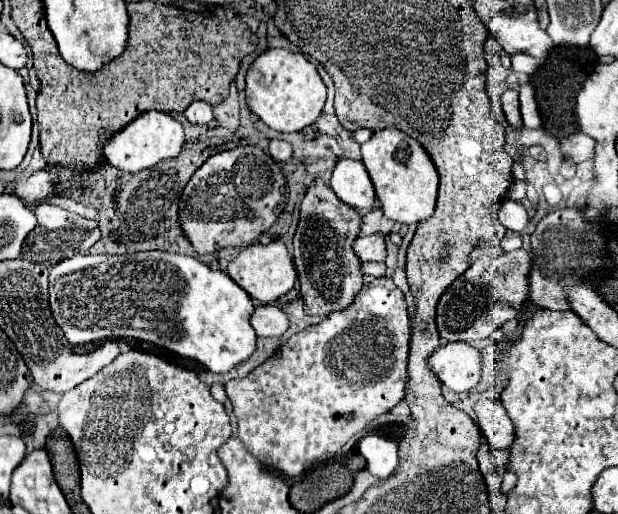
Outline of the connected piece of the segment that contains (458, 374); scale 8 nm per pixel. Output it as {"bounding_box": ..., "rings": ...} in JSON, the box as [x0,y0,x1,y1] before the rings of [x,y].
{"bounding_box":[428,342,482,392],"rings":[[[450,342],[440,346],[428,360],[440,382],[454,392],[468,392],[480,382],[482,354],[466,342]]]}

